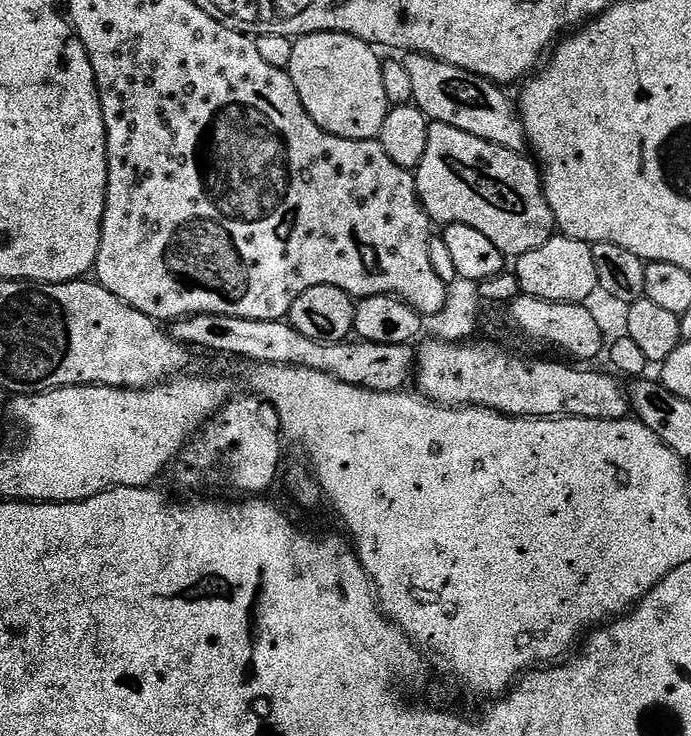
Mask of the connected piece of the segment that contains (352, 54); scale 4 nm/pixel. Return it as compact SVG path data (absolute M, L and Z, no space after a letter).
M315 32L299 37L294 43L294 54L290 54L290 66L286 70L298 90L298 98L322 130L347 140L375 140L386 122L390 107L386 90L382 86L382 60L376 57L377 49L365 40L341 32Z

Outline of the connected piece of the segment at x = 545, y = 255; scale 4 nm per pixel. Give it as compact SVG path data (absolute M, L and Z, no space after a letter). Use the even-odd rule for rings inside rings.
M554 234L538 250L515 257L514 271L521 293L546 302L559 304L584 304L590 294L600 287L598 269L594 267L592 245L578 238Z

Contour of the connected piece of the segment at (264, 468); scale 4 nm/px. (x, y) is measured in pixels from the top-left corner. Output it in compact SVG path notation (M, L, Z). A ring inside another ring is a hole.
M255 394L241 400L229 399L224 407L205 423L196 433L188 447L175 461L176 484L180 488L237 488L240 494L264 494L276 480L280 468L280 444L282 433L280 419L269 400L262 400Z

